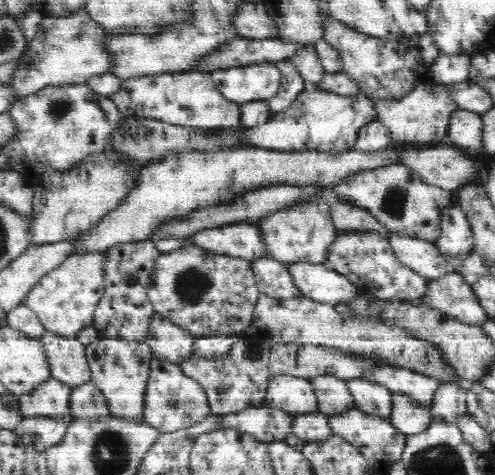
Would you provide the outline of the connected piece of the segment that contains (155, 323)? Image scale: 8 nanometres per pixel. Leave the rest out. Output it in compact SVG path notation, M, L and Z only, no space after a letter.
M158 313L152 316L145 339L155 357L172 363L180 364L195 354L195 337Z

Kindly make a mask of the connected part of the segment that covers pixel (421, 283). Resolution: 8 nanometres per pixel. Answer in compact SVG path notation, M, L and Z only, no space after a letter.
M338 230L337 238L332 244L327 260L332 263L332 270L336 270L338 274L344 274L344 277L352 282L352 285L359 288L360 294L368 295L377 300L398 300L398 298L401 298L402 300L414 301L426 294L430 282L400 263L392 251L387 237L375 233L344 233Z

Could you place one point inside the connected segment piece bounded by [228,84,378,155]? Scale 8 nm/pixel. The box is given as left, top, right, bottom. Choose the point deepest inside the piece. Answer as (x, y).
(318, 119)

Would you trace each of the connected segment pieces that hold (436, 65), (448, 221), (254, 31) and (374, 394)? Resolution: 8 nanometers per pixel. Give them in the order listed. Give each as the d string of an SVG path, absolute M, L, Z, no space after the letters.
M438 54L433 63L429 64L428 80L447 86L468 81L470 68L469 55Z
M457 204L443 211L441 234L436 246L442 255L454 259L466 257L473 251L474 238L468 216Z
M244 1L234 17L234 27L238 37L261 39L276 37L278 29L271 15L266 11L264 2Z
M363 378L347 380L346 386L354 397L356 409L372 416L378 415L383 419L390 418L390 412L392 412L391 390L388 390L384 385Z

